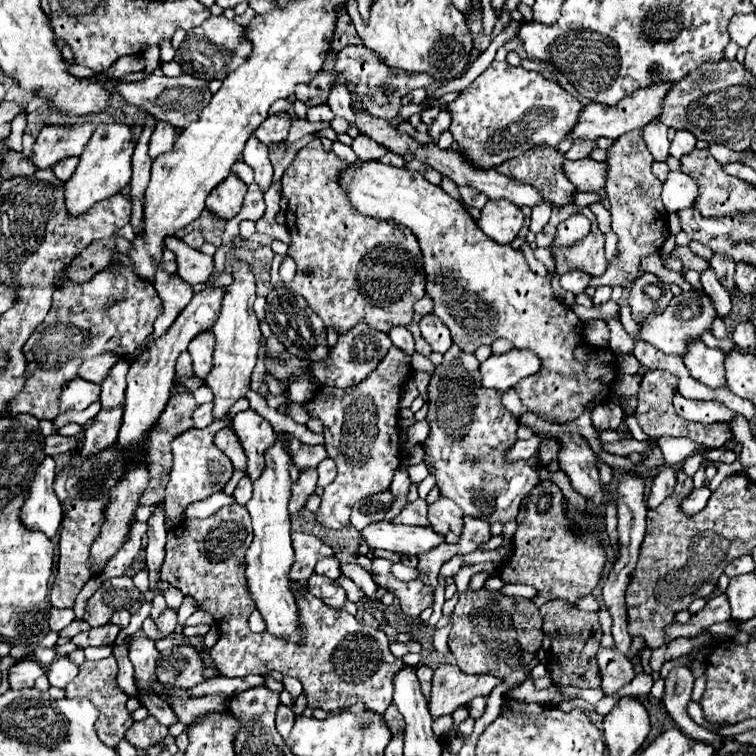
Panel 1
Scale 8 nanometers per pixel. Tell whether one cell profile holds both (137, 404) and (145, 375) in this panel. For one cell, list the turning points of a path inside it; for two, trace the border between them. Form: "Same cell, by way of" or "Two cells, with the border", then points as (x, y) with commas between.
Same cell, by way of (149, 392)

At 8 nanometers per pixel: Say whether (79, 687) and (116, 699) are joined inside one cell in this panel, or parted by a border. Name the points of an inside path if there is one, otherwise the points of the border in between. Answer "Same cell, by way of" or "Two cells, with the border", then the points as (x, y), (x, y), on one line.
Same cell, by way of (98, 699)

